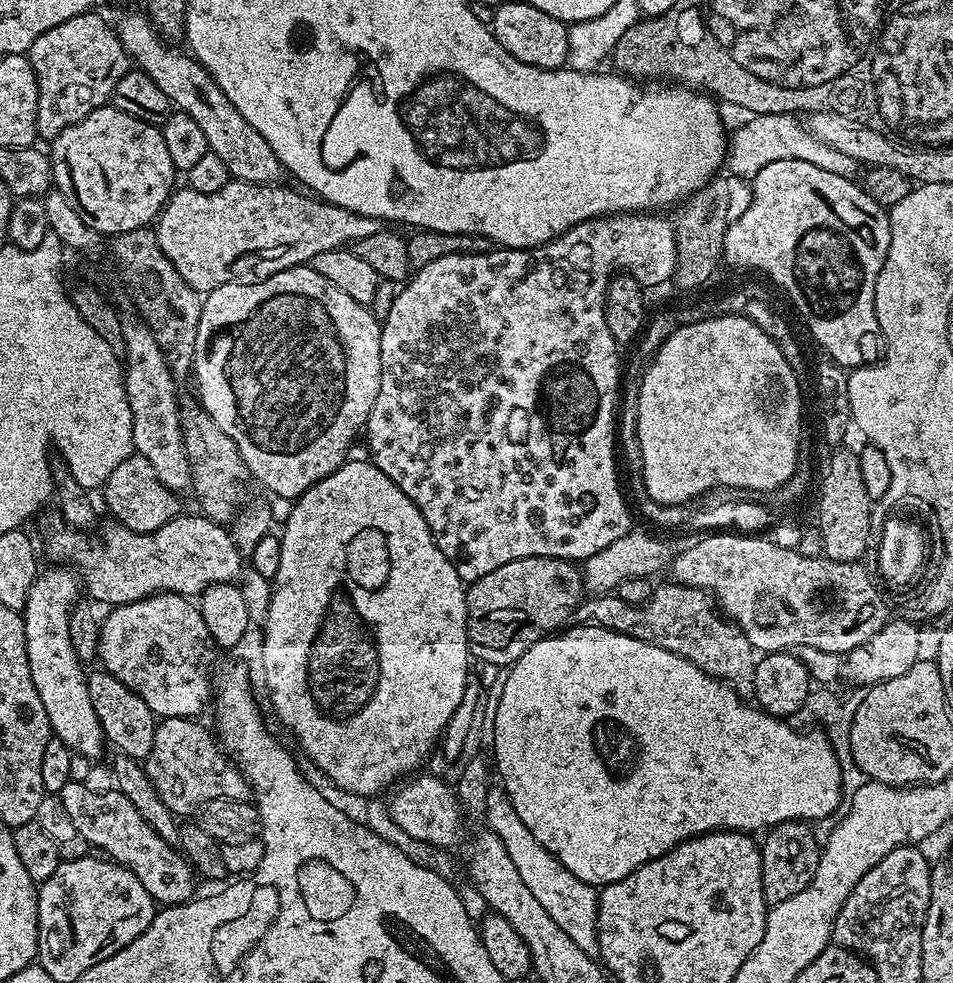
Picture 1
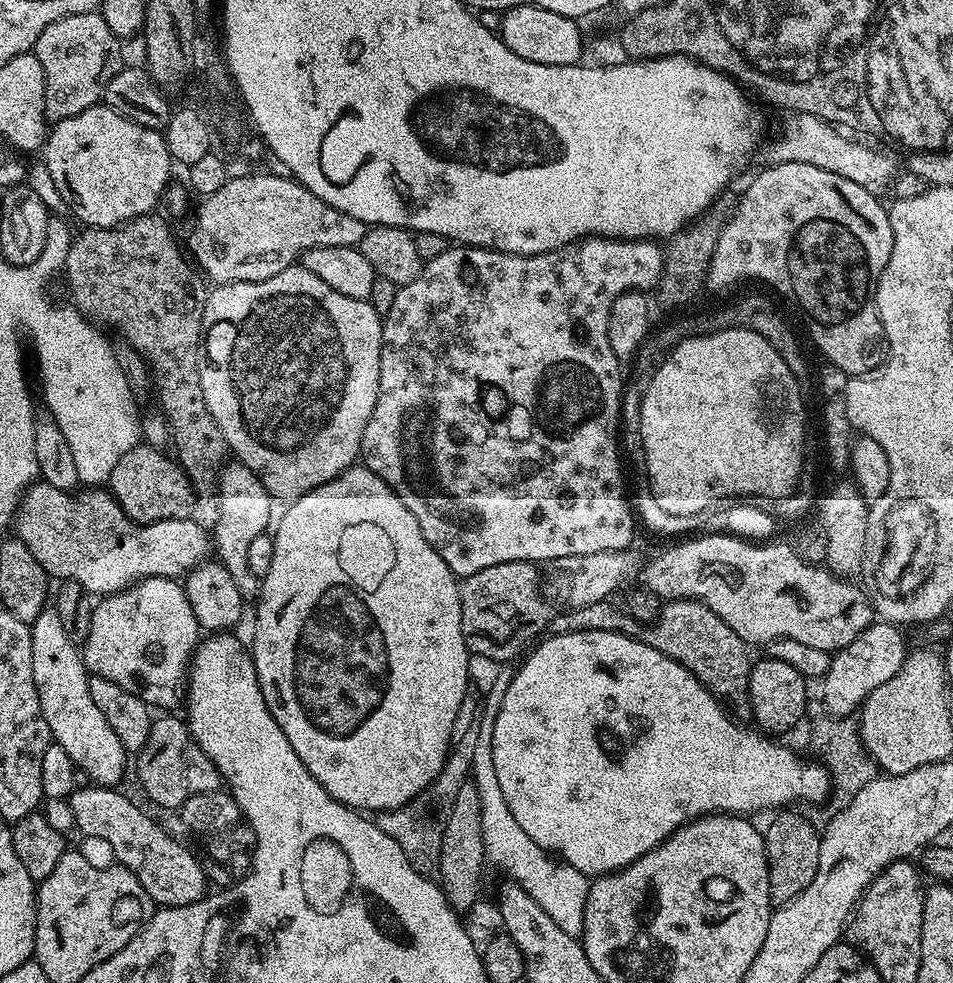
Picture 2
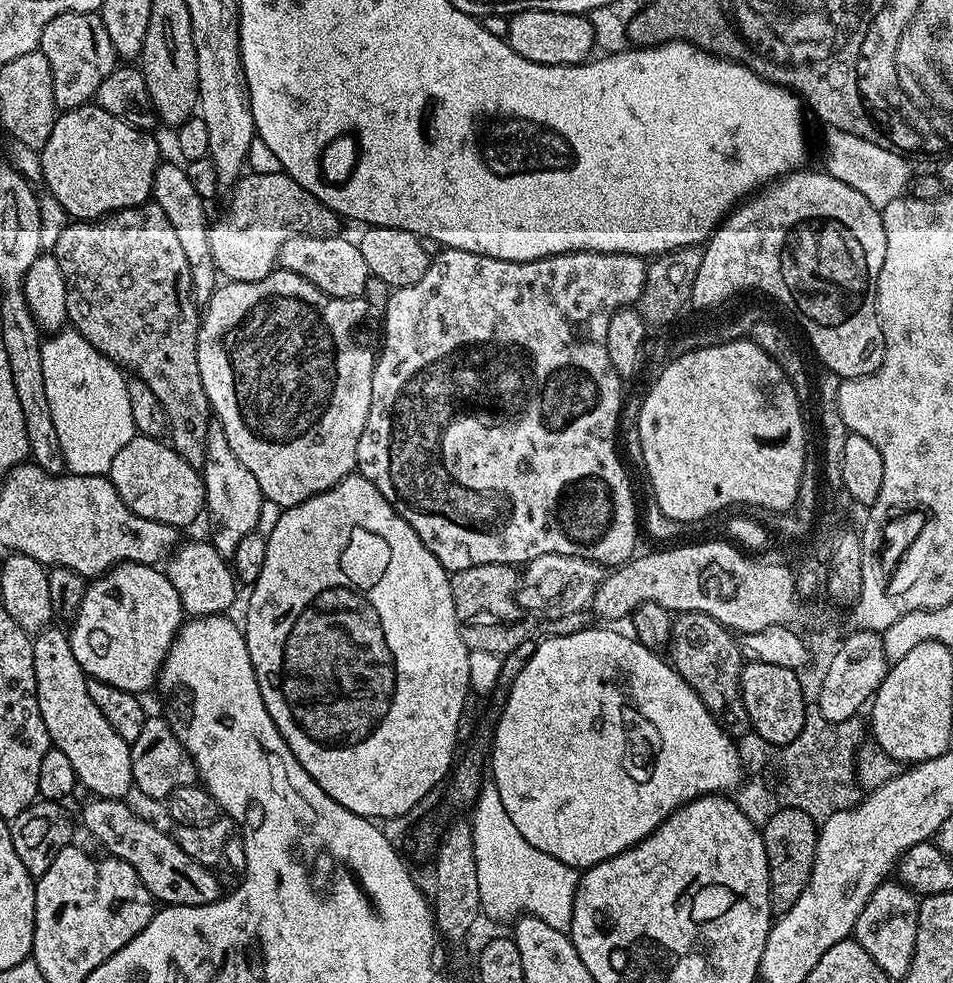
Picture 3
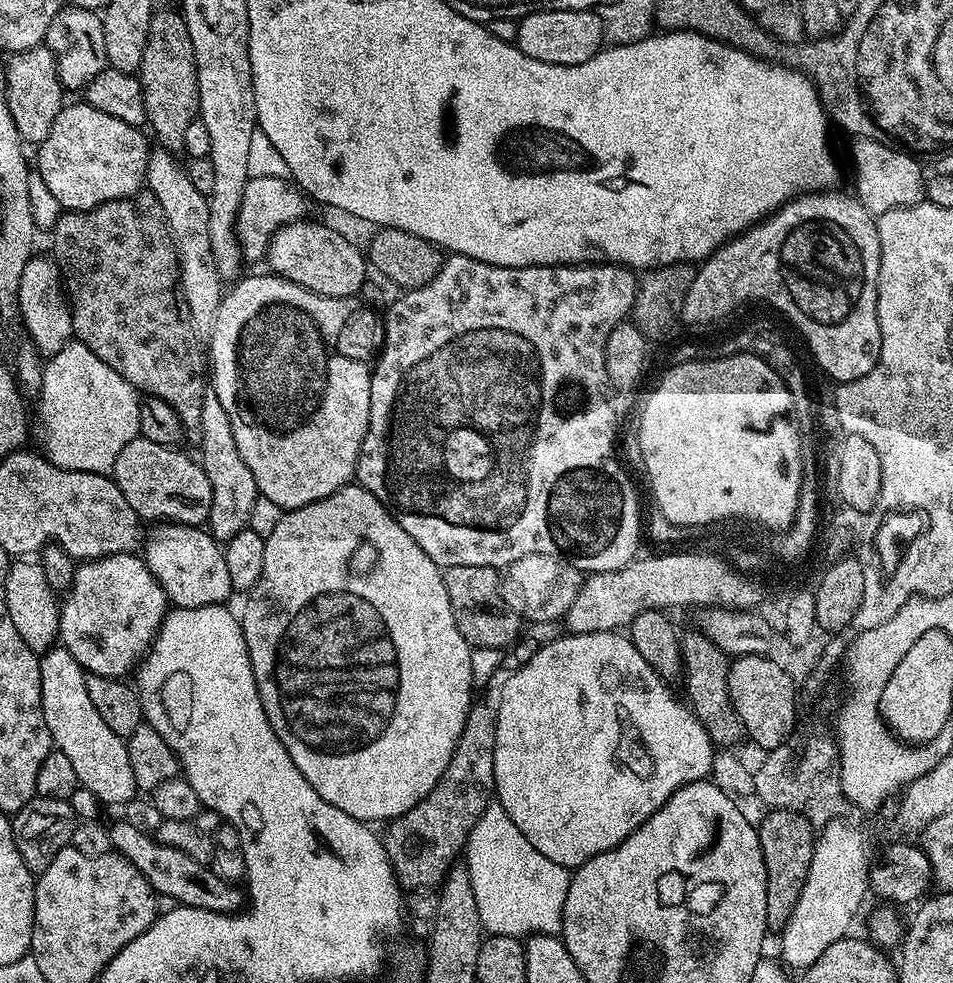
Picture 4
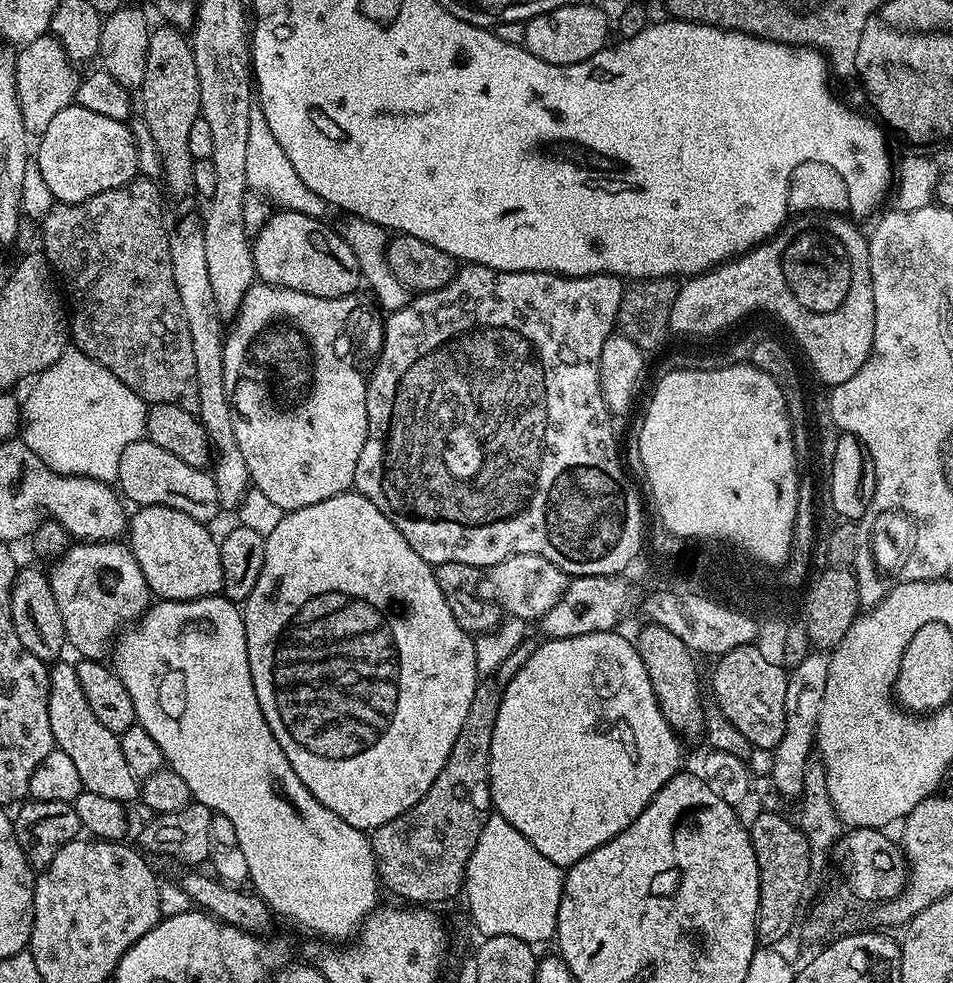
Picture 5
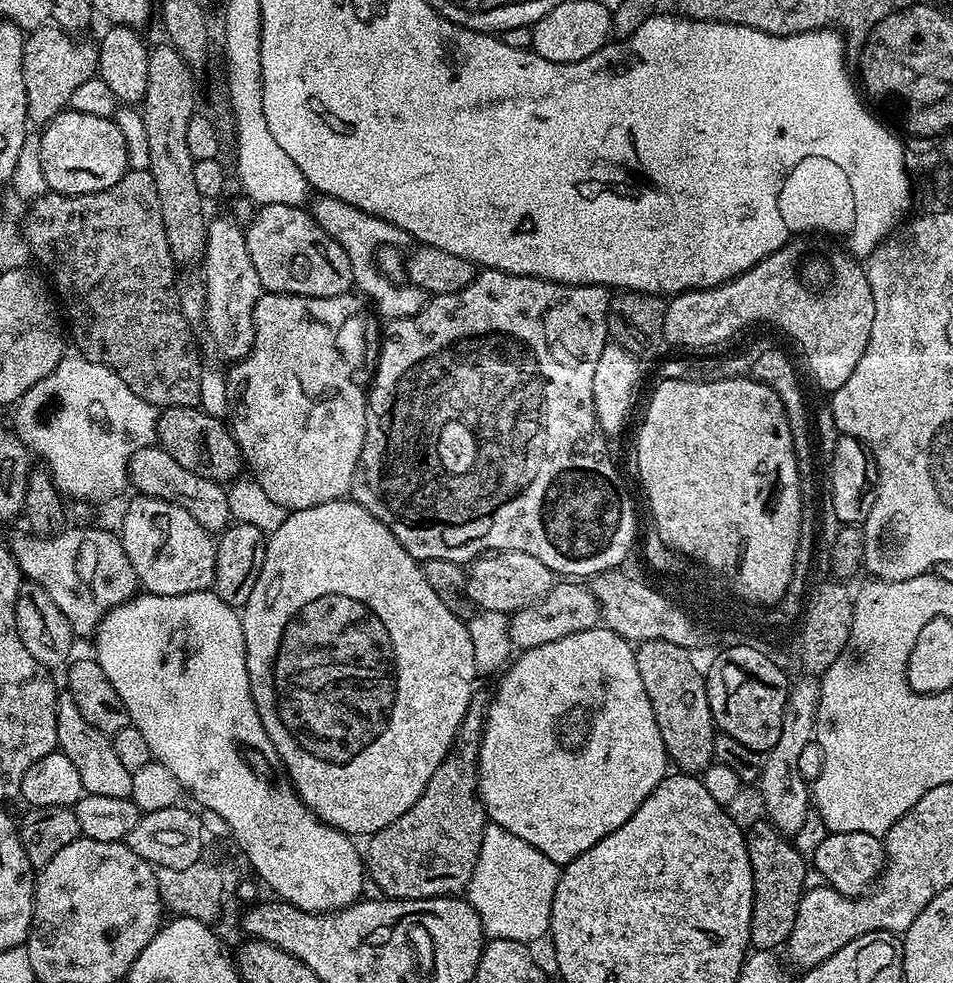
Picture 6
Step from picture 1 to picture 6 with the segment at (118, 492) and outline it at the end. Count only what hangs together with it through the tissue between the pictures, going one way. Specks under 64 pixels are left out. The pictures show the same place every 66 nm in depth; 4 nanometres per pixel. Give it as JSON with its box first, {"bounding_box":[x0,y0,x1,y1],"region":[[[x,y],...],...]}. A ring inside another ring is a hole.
{"bounding_box":[128,446,232,534],"region":[[[158,446],[143,448],[132,455],[128,463],[128,478],[139,495],[153,496],[174,506],[182,506],[182,510],[186,510],[186,514],[190,514],[190,518],[194,518],[194,522],[198,522],[198,526],[205,528],[209,534],[223,532],[232,520],[225,485],[219,480],[198,478],[198,474],[185,470]]]}

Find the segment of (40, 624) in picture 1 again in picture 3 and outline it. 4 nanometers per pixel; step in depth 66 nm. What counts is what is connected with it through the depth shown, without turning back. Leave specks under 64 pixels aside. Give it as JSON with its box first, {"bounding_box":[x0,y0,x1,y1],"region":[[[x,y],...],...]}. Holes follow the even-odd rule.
{"bounding_box":[32,626,133,800],"region":[[[49,626],[43,632],[35,633],[32,649],[34,650],[34,678],[36,679],[36,697],[38,710],[42,714],[42,722],[46,722],[46,730],[52,739],[52,747],[62,750],[74,766],[79,787],[89,788],[93,797],[102,800],[124,800],[127,792],[133,791],[132,771],[130,770],[130,746],[122,738],[118,738],[118,730],[106,722],[102,710],[94,706],[88,689],[89,677],[85,676],[82,666],[78,666],[78,658],[74,658],[74,650],[70,650],[68,632],[59,632],[56,626]]]}

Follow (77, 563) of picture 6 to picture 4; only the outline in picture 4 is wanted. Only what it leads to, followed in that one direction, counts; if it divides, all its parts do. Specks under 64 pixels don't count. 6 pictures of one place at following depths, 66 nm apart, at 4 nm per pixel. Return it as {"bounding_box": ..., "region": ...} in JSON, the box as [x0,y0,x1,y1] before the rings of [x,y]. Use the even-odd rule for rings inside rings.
{"bounding_box":[59,552,170,678],"region":[[[123,552],[122,554],[114,554],[113,556],[103,556],[97,560],[90,560],[81,563],[76,569],[73,576],[72,587],[66,592],[60,606],[60,635],[59,643],[70,654],[74,654],[74,662],[78,662],[84,667],[85,673],[94,676],[114,676],[124,678],[133,671],[134,666],[139,665],[143,655],[152,646],[152,640],[156,637],[156,631],[160,629],[160,623],[170,611],[170,601],[168,596],[162,590],[162,586],[158,582],[158,578],[154,578],[154,574],[150,574],[150,570],[144,565],[143,559],[139,555],[131,552]]]}

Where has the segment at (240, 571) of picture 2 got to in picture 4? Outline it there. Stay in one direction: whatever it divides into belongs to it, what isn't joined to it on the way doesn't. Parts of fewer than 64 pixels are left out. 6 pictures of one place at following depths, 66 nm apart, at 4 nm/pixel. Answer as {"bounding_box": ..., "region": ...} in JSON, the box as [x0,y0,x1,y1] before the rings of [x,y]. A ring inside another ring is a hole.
{"bounding_box":[198,390,258,542],"region":[[[210,390],[205,391],[202,398],[202,418],[198,429],[200,435],[200,456],[198,463],[206,470],[206,478],[210,478],[210,514],[206,521],[212,536],[217,542],[226,542],[234,538],[243,528],[248,527],[250,510],[258,495],[254,474],[250,474],[250,466],[242,462],[242,454],[238,454],[238,446],[234,443],[234,429],[230,426],[230,417],[222,402]]]}

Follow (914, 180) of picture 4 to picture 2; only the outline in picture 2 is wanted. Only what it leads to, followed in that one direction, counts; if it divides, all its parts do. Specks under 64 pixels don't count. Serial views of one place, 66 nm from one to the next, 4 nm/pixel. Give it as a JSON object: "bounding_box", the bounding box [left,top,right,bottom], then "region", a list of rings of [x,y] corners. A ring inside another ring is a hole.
{"bounding_box":[772,112,898,193],"region":[[[793,112],[785,115],[784,129],[780,132],[778,142],[772,148],[773,164],[786,162],[806,162],[806,166],[818,166],[818,170],[830,170],[838,178],[847,178],[868,192],[883,193],[898,175],[898,167],[884,152],[876,148],[866,148],[856,140],[851,140],[839,127],[814,114]]]}

